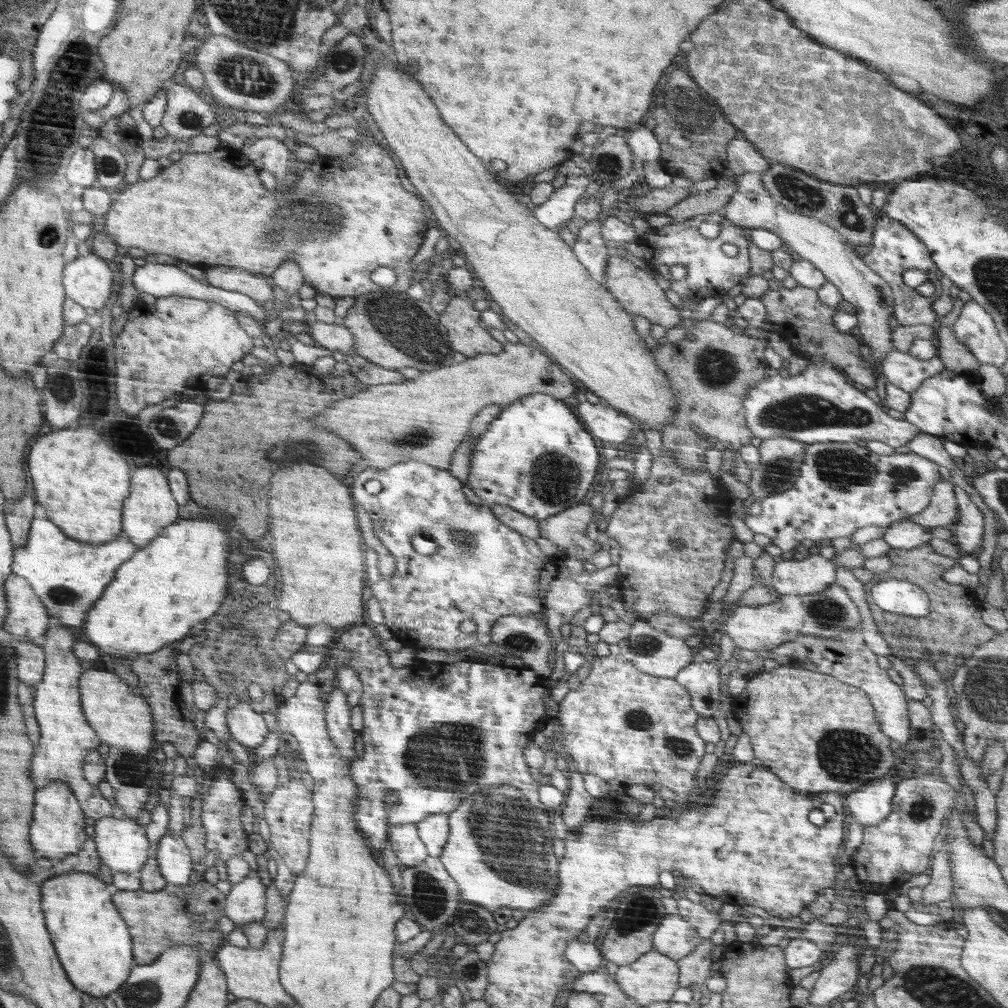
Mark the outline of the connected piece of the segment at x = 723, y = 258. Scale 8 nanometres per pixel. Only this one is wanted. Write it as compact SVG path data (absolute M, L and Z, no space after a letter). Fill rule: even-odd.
M700 214L682 223L674 223L660 229L652 229L648 236L638 238L638 245L644 249L643 263L647 263L656 273L670 280L670 290L680 298L696 303L708 296L724 296L735 286L742 284L747 272L751 270L749 262L750 241L749 230L728 222L725 218L720 222L720 233L717 238L704 238L698 231L705 222L707 215ZM730 243L738 247L738 254L734 258L726 256L721 250L723 244ZM674 264L684 264L689 274L681 280L671 279L670 267Z

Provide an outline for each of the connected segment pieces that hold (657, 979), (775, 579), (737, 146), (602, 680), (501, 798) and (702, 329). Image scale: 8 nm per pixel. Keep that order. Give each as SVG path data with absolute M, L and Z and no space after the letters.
M660 951L642 954L633 963L619 966L616 983L642 1007L671 1001L678 990L679 963Z
M814 550L803 560L778 559L770 585L780 595L819 593L834 583L835 566L832 560Z
M742 137L727 145L728 170L734 174L764 172L770 162L750 141Z
M620 653L617 655L608 655L603 657L597 657L592 663L592 668L584 680L579 684L576 690L570 690L562 702L559 703L560 711L558 716L554 720L560 722L560 730L556 733L556 742L559 750L565 752L570 756L571 771L578 772L580 775L595 775L602 778L604 781L620 780L621 784L625 786L630 784L645 784L651 786L658 783L662 786L666 786L670 790L673 790L678 794L678 798L688 798L686 794L697 788L696 786L696 772L698 772L698 766L700 766L700 760L702 756L706 754L704 752L704 740L700 738L696 731L696 724L699 721L699 714L691 707L691 696L687 687L682 686L680 683L676 684L673 678L658 678L656 675L646 674L644 671L637 669L630 659L622 656Z
M512 785L490 786L488 790L478 790L471 796L472 798L466 798L468 802L462 802L454 812L448 813L450 840L443 853L440 853L440 862L457 882L461 900L479 904L490 912L501 907L510 907L520 909L527 915L547 903L559 883L557 866L560 859L553 853L555 830L551 819L552 809L536 808L519 788Z
M711 317L689 320L689 329L693 339L684 337L678 343L670 343L665 336L656 338L656 363L668 374L679 402L673 422L676 421L676 426L694 424L702 435L721 448L738 451L749 442L755 442L745 418L744 400L749 390L766 378L766 341L750 338L745 333L736 334Z

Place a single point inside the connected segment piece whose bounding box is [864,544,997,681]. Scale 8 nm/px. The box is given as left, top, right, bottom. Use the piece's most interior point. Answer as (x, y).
(953, 627)

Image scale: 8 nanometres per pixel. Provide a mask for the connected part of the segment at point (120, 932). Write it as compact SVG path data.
M72 871L49 878L43 889L43 908L59 957L76 988L100 1000L122 988L134 966L132 938L97 874Z

